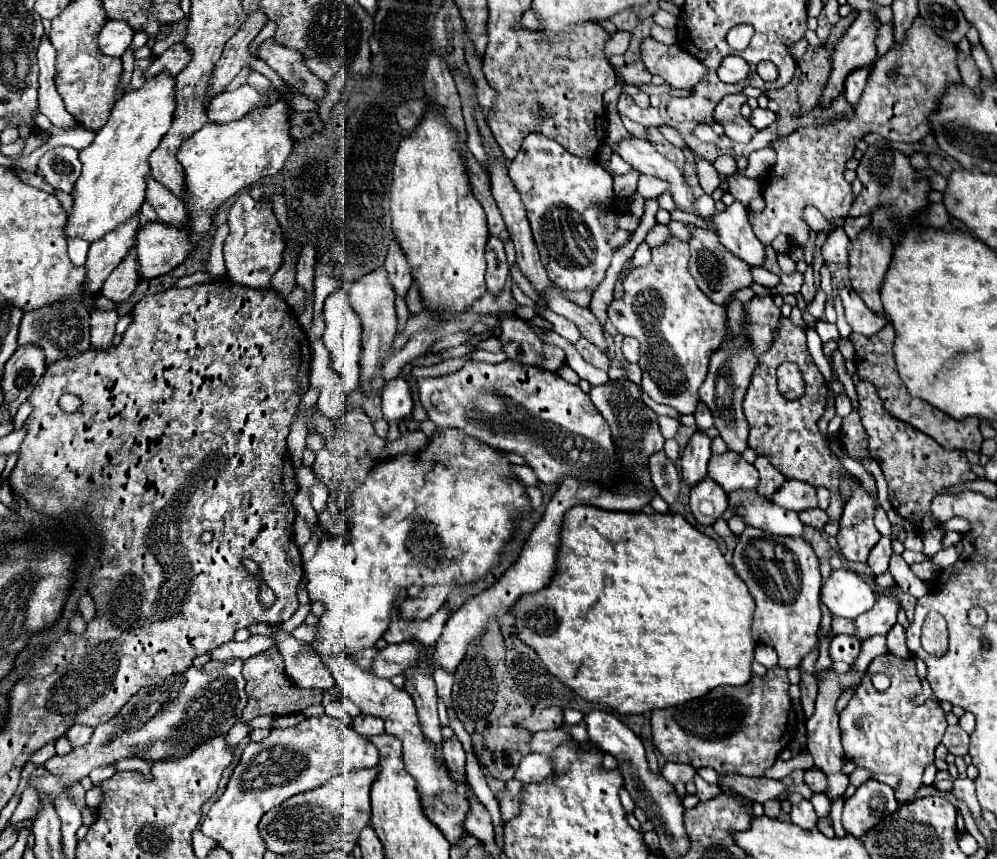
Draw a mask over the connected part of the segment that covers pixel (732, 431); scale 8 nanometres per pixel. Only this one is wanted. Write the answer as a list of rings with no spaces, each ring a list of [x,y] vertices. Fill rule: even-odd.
[[[740,301],[730,303],[728,317],[730,317],[728,323],[732,329],[732,337],[730,337],[730,341],[726,341],[726,345],[718,353],[712,355],[706,381],[702,383],[698,395],[700,395],[700,401],[710,409],[710,413],[714,417],[714,427],[718,429],[718,433],[724,439],[724,443],[728,445],[728,449],[742,453],[748,447],[748,423],[746,423],[746,417],[742,413],[742,401],[744,401],[752,371],[758,365],[758,357],[752,355],[748,341],[742,337],[744,307]],[[734,347],[740,347],[740,349],[734,349]]]

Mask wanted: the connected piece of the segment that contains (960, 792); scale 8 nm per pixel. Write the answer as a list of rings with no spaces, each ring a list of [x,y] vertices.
[[[956,779],[954,783],[952,783],[952,791],[950,791],[956,799],[962,799],[968,807],[970,807],[970,811],[972,811],[972,815],[974,815],[974,819],[980,819],[980,803],[978,803],[978,799],[976,799],[976,787],[974,787],[974,781],[970,781],[970,779]]]

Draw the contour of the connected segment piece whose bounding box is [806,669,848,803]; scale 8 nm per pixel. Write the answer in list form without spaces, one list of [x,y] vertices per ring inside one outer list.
[[[828,669],[828,677],[820,683],[818,689],[818,697],[816,697],[816,709],[814,715],[810,719],[806,719],[806,737],[808,737],[808,751],[814,759],[814,765],[828,777],[828,787],[824,791],[824,795],[832,801],[836,799],[844,799],[844,791],[848,787],[848,775],[844,773],[844,751],[840,745],[840,727],[838,727],[838,715],[836,715],[836,701],[840,697],[842,689],[838,685],[838,675],[834,673],[834,669]]]

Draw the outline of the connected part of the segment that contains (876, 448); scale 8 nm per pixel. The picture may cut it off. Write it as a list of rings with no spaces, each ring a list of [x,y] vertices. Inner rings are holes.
[[[860,379],[856,383],[858,393],[858,413],[862,419],[862,425],[868,433],[868,451],[870,457],[874,457],[880,463],[880,469],[884,471],[884,477],[888,481],[888,493],[892,507],[896,513],[904,519],[908,519],[916,531],[920,531],[924,553],[934,555],[942,549],[944,531],[940,523],[930,513],[930,503],[936,495],[944,493],[956,483],[974,481],[976,473],[972,471],[966,455],[962,451],[946,451],[942,445],[938,445],[932,437],[924,435],[916,427],[892,417],[884,405],[882,399],[876,393],[876,387],[870,381]]]

